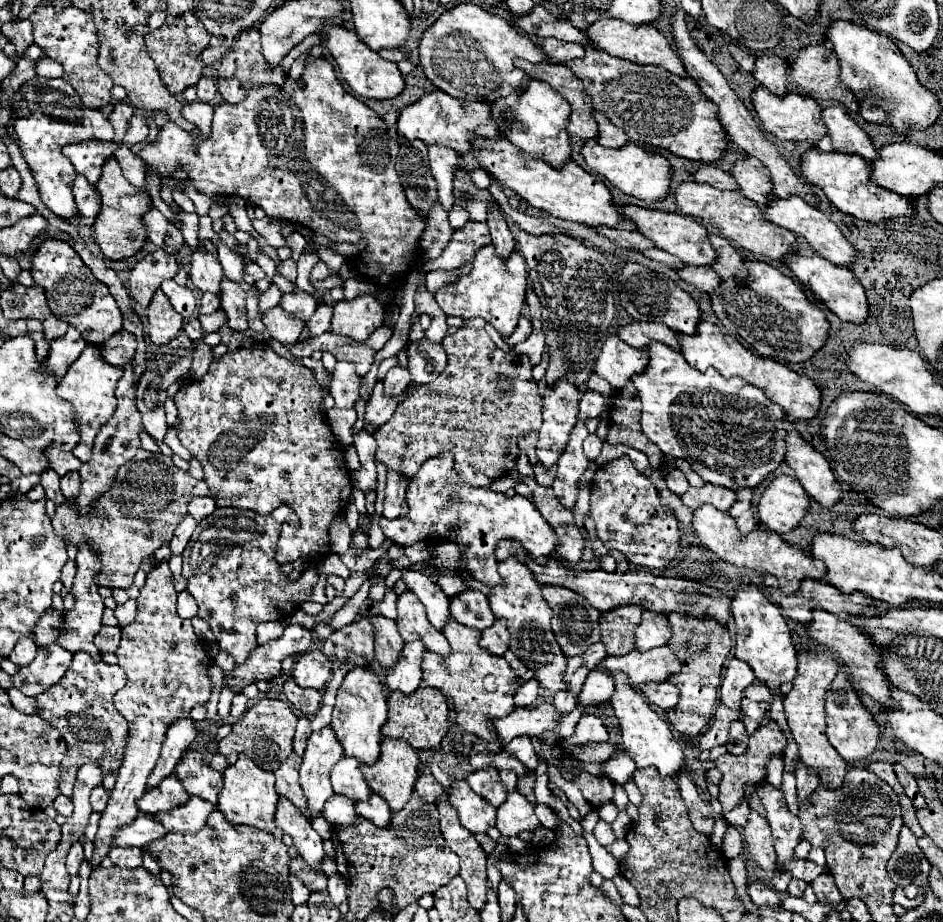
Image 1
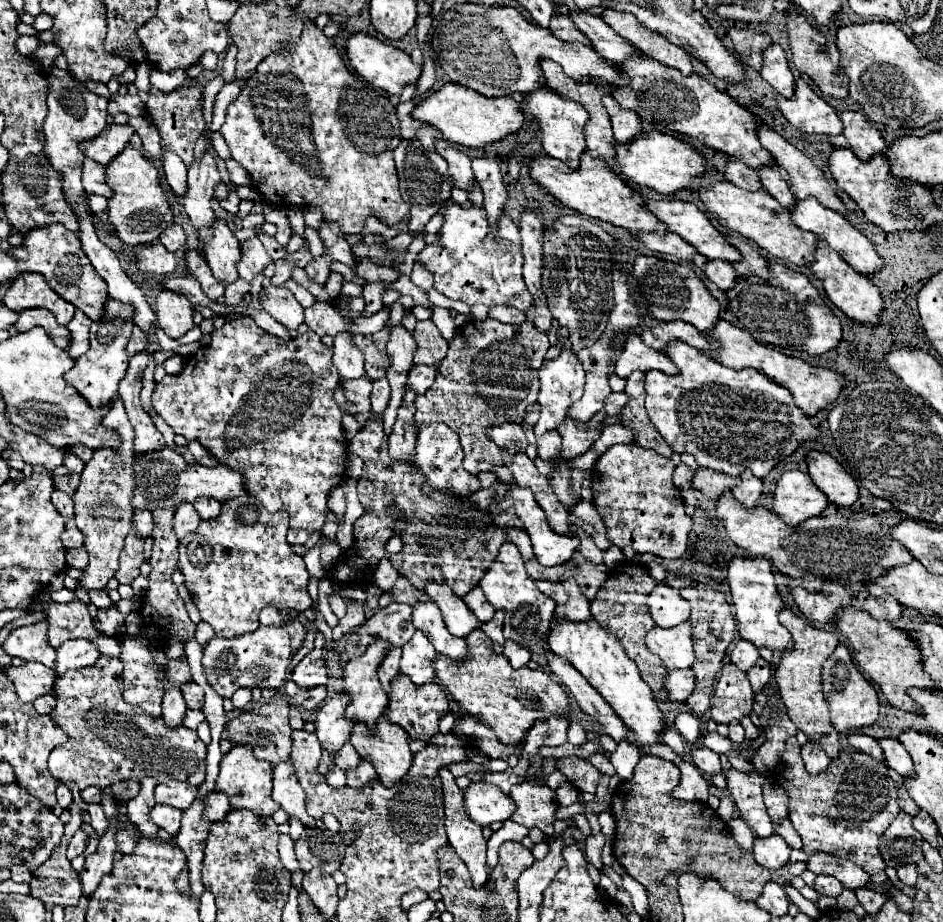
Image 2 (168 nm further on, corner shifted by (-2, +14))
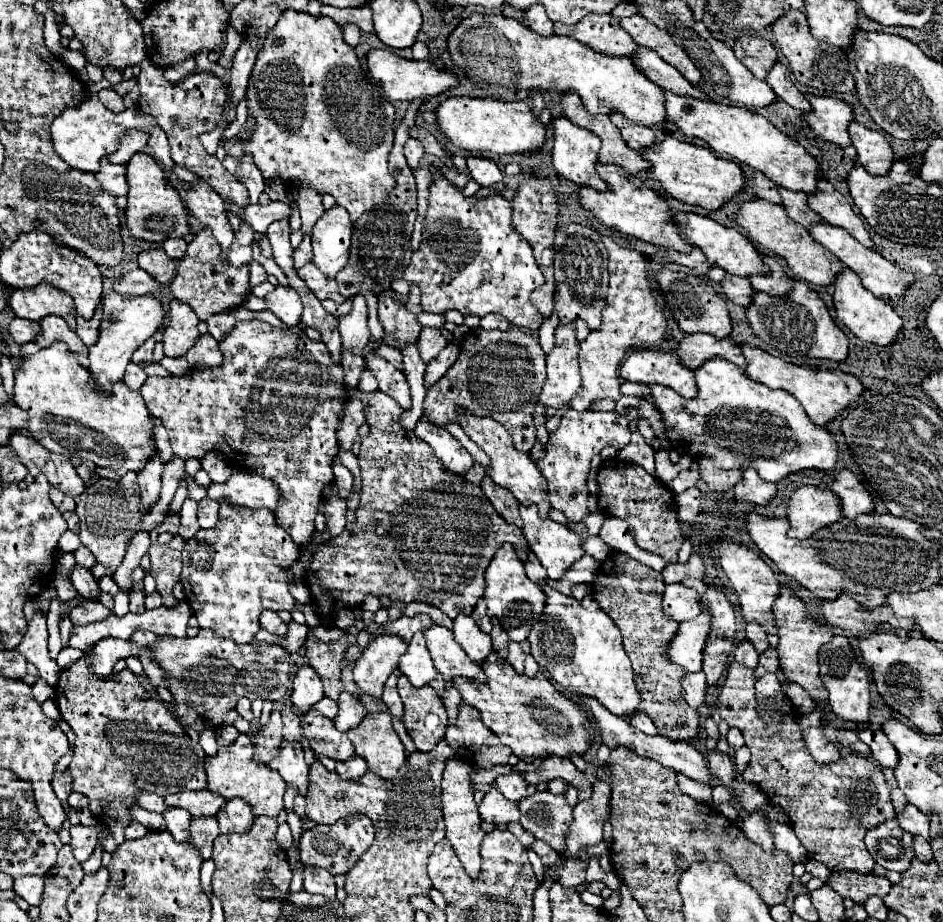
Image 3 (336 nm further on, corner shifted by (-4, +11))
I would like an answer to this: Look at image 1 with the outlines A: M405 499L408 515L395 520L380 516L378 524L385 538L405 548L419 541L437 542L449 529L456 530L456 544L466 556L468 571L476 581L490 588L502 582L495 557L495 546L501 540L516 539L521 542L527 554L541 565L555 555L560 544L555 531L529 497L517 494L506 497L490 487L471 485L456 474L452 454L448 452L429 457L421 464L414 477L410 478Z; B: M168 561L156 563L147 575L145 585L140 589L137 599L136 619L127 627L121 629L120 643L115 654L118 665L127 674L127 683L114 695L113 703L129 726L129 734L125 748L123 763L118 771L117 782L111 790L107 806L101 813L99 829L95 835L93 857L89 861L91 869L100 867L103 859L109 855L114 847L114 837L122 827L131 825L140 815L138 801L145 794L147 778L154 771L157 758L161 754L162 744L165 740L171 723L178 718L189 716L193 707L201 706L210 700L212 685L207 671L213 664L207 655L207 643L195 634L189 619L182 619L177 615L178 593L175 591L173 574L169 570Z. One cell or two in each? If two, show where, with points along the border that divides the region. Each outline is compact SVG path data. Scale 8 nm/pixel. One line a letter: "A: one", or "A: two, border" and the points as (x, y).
A: one
B: one

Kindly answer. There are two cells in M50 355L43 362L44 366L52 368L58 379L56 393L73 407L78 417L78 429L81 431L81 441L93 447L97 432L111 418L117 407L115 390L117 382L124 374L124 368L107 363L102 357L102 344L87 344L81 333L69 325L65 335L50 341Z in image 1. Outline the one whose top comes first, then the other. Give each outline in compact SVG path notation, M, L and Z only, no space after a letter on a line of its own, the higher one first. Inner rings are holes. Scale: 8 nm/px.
M69 325L65 335L50 341L50 355L43 364L52 368L56 379L61 380L65 377L69 366L81 356L87 345L87 340L81 336L81 333L73 325Z
M88 344L81 356L69 366L63 379L58 380L56 393L73 407L78 417L78 429L81 441L93 447L97 432L111 418L117 407L115 390L117 382L124 374L124 368L107 363L102 357L102 344Z

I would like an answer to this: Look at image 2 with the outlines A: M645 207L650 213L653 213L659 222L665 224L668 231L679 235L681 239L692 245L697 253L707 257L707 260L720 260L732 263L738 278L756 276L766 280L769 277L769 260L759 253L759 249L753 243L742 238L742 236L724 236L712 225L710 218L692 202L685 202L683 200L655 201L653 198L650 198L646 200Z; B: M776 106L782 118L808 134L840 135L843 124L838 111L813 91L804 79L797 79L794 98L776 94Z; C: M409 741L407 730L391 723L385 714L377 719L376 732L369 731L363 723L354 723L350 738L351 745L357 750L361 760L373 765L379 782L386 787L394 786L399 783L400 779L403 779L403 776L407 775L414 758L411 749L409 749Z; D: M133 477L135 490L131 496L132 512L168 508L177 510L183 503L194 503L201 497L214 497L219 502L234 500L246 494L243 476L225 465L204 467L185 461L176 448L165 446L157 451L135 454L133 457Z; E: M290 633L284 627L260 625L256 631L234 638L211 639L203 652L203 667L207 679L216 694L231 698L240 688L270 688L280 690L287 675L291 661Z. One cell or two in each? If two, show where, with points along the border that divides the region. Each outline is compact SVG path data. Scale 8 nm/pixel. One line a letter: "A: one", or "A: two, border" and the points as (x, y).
A: two, border (725, 236), (724, 238), (741, 256), (738, 260), (731, 262)
B: one
C: one
D: one
E: one

